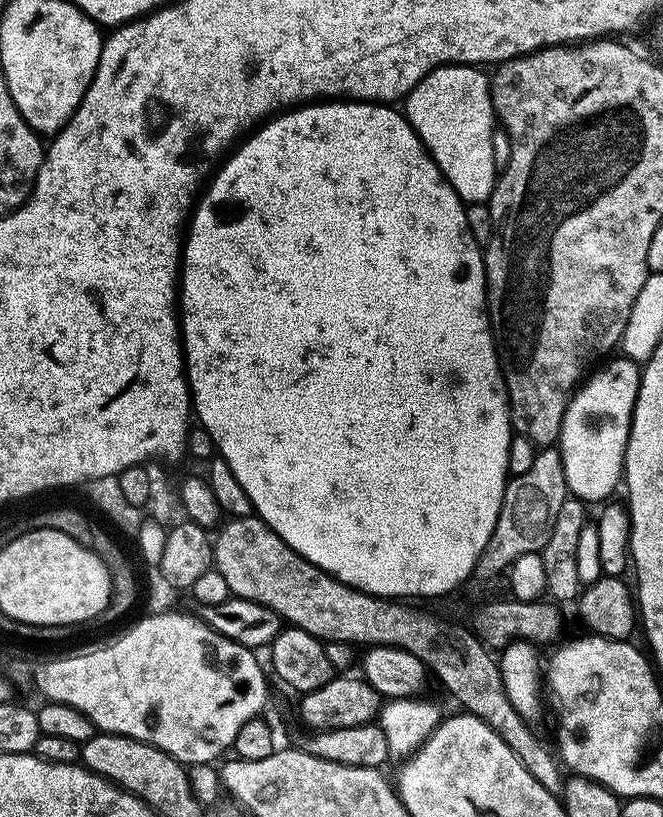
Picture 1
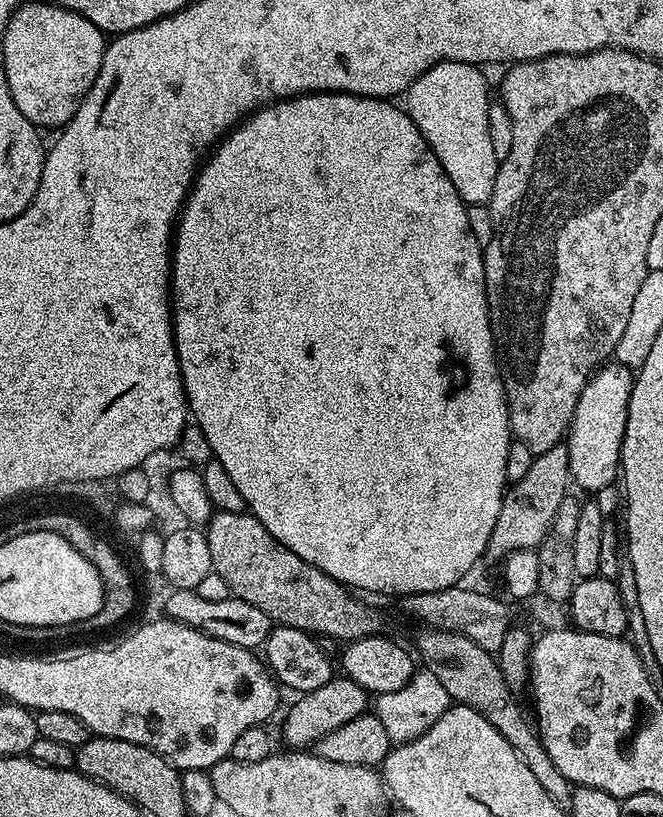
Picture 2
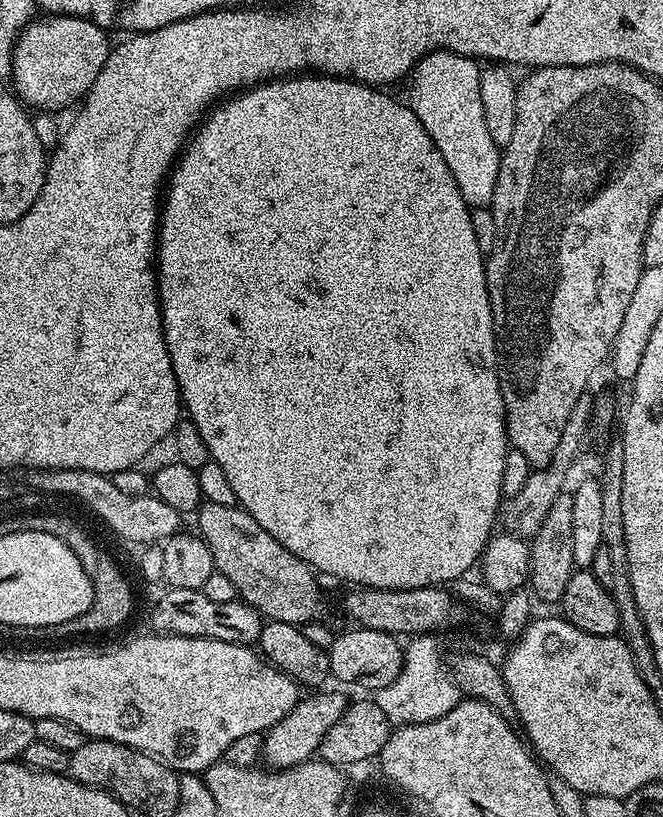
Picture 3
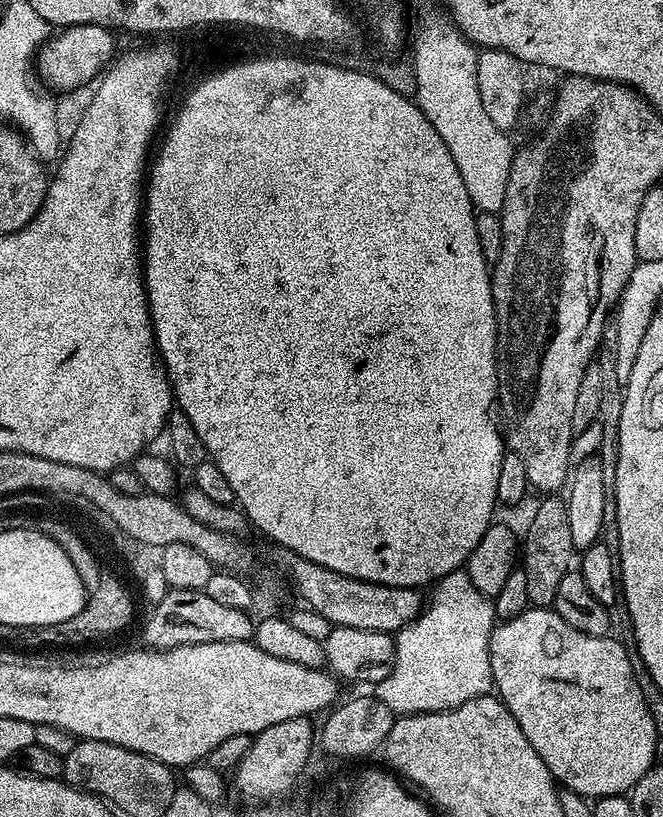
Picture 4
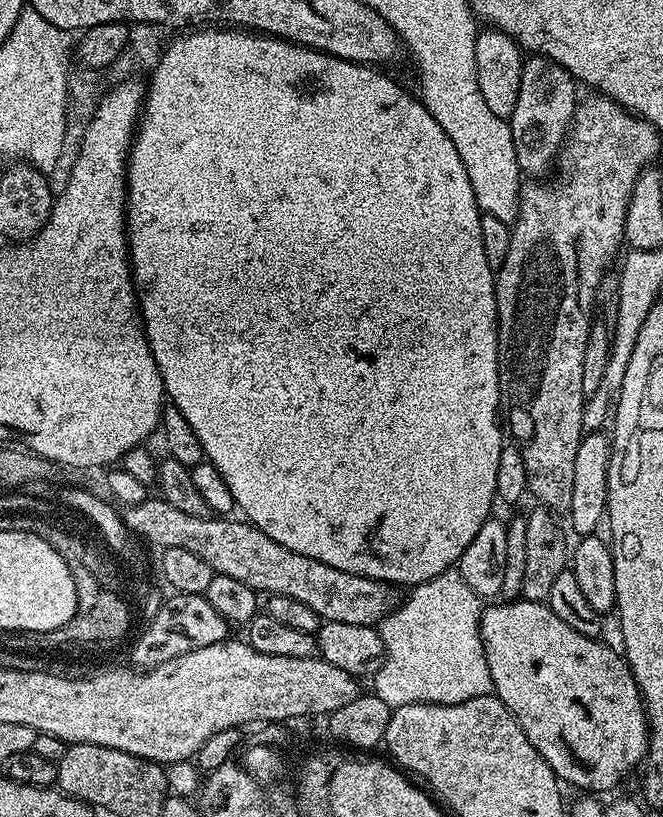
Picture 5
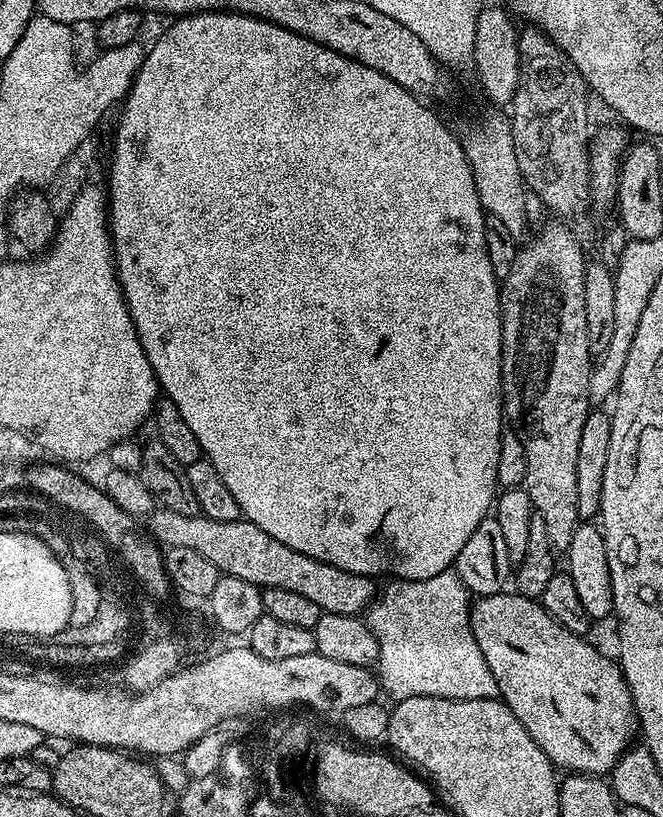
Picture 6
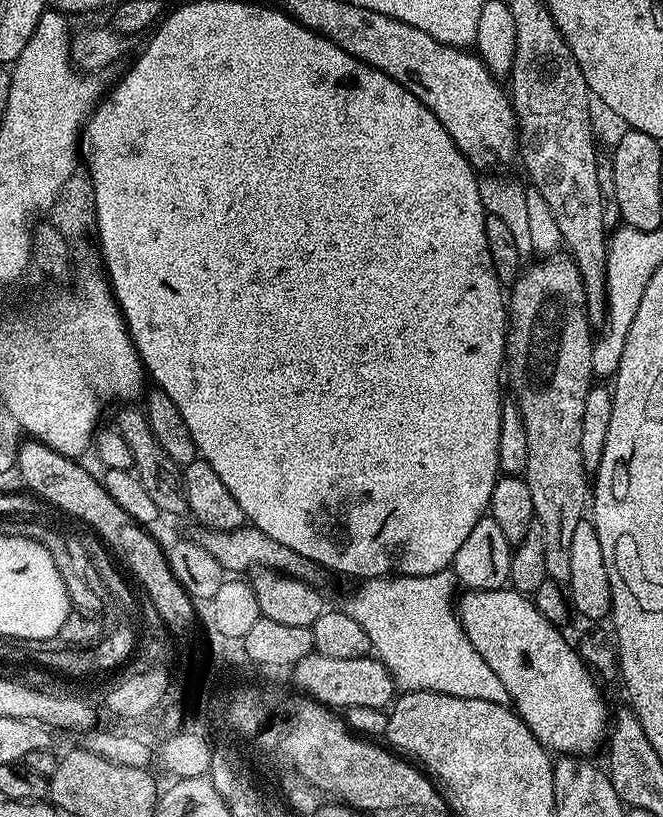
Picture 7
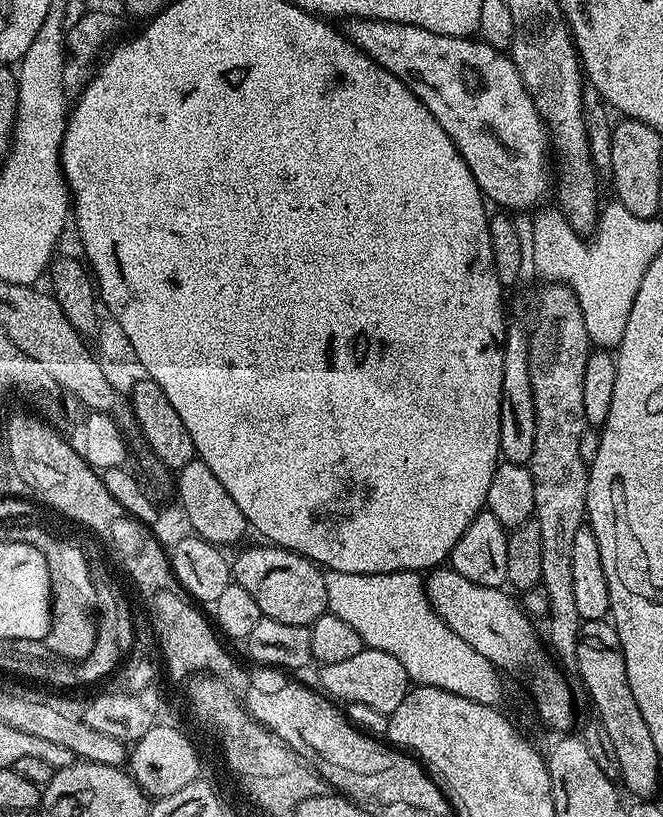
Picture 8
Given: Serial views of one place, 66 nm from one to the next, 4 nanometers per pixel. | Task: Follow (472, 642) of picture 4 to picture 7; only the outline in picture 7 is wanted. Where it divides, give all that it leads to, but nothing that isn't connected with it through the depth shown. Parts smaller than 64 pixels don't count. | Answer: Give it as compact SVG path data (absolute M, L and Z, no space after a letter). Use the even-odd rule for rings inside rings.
M451 571L429 576L373 576L357 584L360 585L345 598L342 610L366 630L366 638L372 640L372 652L390 670L401 693L441 692L454 698L509 703L506 686L486 666L460 625L454 603L458 581Z

